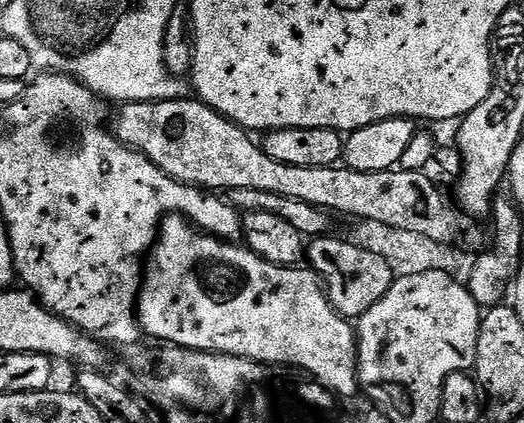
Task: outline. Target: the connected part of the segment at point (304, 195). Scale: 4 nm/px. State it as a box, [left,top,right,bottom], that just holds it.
[112,97,482,249]

